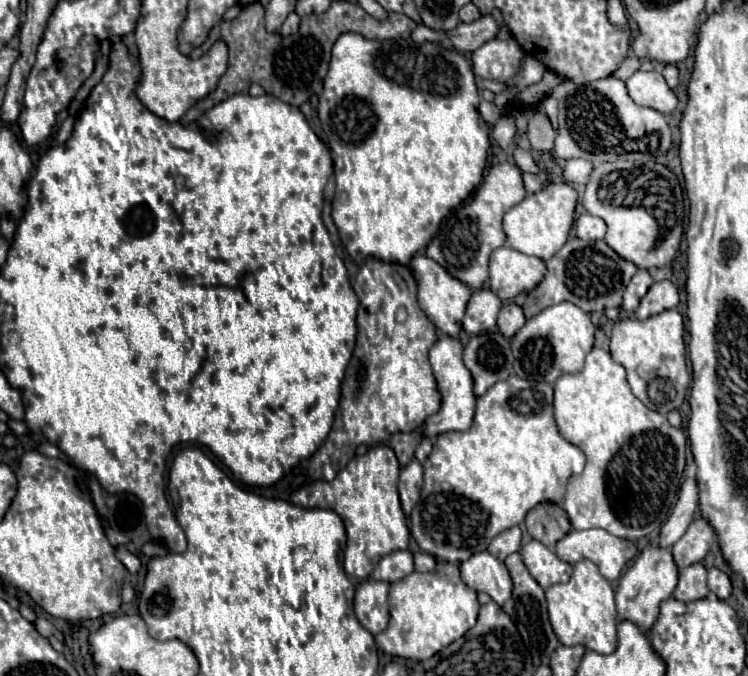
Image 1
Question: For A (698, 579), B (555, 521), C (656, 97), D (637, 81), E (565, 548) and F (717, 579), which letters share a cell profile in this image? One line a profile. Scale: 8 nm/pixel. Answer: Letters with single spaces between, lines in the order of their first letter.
A
B
C D
E
F

